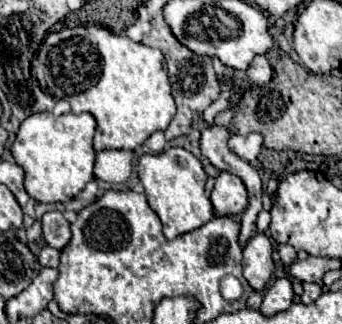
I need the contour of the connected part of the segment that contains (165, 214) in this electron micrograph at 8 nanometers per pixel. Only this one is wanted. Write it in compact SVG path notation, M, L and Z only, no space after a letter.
M168 148L160 154L144 154L138 160L138 174L144 186L150 208L158 214L164 226L166 238L176 238L180 234L192 232L214 218L214 208L206 196L206 172L200 160L184 148Z

